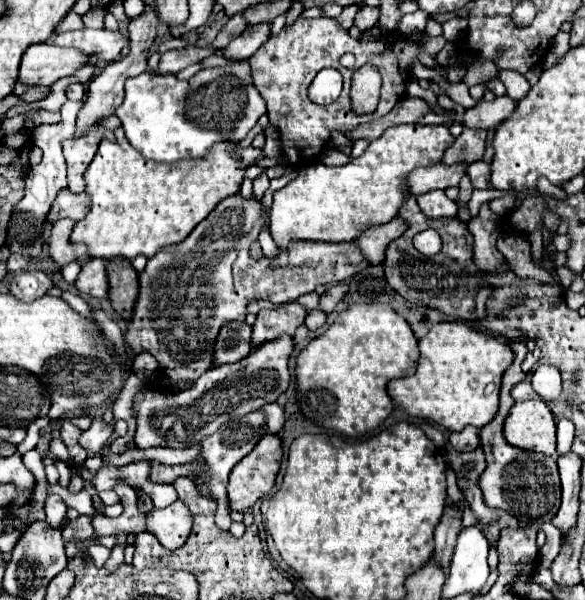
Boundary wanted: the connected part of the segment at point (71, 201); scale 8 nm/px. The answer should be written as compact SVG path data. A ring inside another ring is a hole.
M67 188L61 190L47 214L45 226L53 226L61 218L71 218L71 220L83 220L87 214L89 198L85 194L73 194Z

